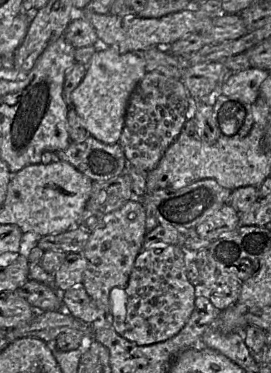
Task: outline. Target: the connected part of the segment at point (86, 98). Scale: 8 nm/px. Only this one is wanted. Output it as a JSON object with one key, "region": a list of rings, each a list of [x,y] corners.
{"region":[[[100,47],[86,66],[80,84],[72,91],[72,108],[82,119],[89,136],[105,144],[117,143],[124,125],[130,95],[146,74],[140,52],[119,53],[111,47]]]}

